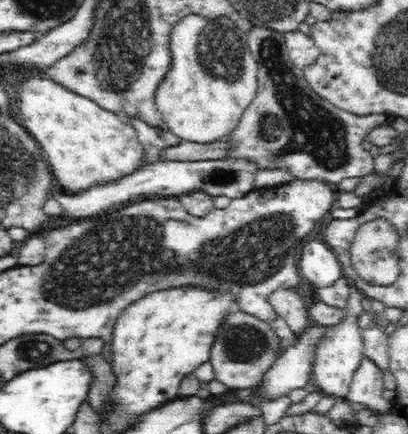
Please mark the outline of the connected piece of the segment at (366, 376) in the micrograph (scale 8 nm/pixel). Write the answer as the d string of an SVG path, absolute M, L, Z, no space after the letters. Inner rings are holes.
M363 355L352 377L347 402L363 405L375 415L388 414L392 403L383 396L383 371L370 357Z

